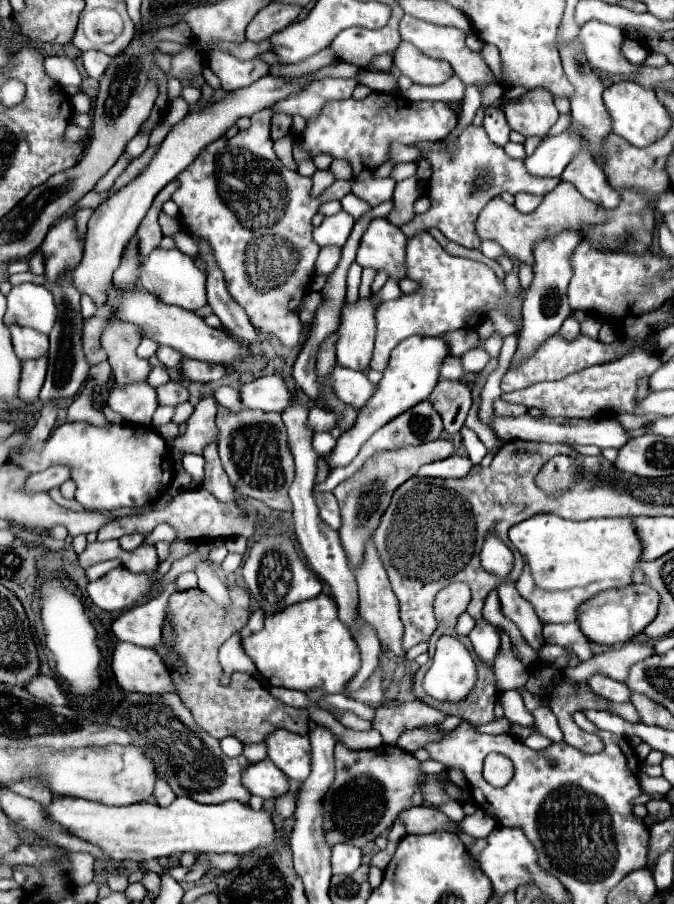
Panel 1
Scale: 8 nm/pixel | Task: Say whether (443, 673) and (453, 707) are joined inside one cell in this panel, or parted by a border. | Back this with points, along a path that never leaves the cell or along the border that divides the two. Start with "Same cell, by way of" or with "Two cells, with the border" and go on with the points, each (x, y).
Two cells, with the border (429, 668), (423, 680), (425, 692), (440, 701), (461, 702), (461, 700), (465, 700), (469, 695), (477, 681), (477, 664), (473, 658)

